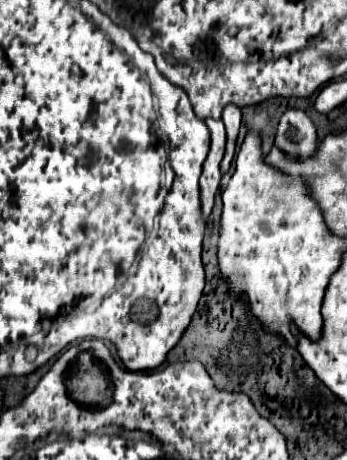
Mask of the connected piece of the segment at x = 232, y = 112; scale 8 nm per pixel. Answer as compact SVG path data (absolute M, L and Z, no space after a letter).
M228 105L222 113L222 121L224 121L224 127L226 127L226 153L224 153L224 159L222 159L222 173L228 171L230 167L230 161L234 159L234 147L236 147L236 137L238 137L238 131L240 131L240 123L242 123L242 113L238 107L234 105Z

